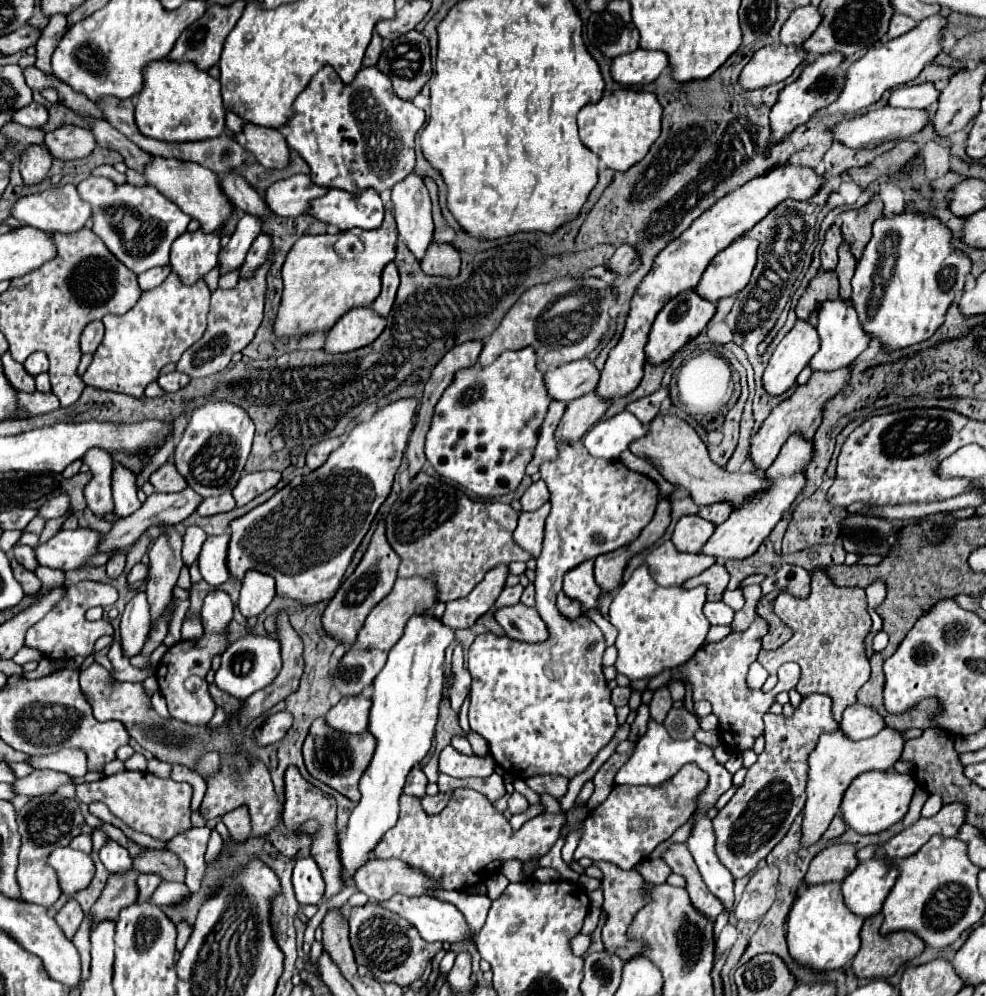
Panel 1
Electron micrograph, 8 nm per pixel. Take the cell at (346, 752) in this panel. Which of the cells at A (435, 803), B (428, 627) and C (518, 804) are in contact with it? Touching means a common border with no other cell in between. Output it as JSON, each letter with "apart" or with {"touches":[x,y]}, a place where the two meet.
{"A":"apart","B":{"touches":[366,765]},"C":"apart"}

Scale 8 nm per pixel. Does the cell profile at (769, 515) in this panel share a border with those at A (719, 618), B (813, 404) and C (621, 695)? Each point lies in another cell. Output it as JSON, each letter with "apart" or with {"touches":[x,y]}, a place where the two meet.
{"A":"apart","B":{"touches":[785,442]},"C":"apart"}

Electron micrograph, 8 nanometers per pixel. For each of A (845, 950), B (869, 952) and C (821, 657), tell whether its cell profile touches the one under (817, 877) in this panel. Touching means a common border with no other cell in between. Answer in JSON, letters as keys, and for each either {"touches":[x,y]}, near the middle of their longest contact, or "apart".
{"A":{"touches":[824,883]},"B":"apart","C":"apart"}

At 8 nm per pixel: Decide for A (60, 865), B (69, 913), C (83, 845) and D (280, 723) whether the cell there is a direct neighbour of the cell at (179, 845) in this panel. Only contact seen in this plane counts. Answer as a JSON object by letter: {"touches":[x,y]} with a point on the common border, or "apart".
{"A":"apart","B":"apart","C":"apart","D":"apart"}

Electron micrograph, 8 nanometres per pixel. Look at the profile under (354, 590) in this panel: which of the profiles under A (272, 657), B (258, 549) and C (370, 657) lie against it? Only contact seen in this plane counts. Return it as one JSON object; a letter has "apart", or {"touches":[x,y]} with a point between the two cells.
{"A":"apart","B":{"touches":[336,591]},"C":{"touches":[369,612]}}

